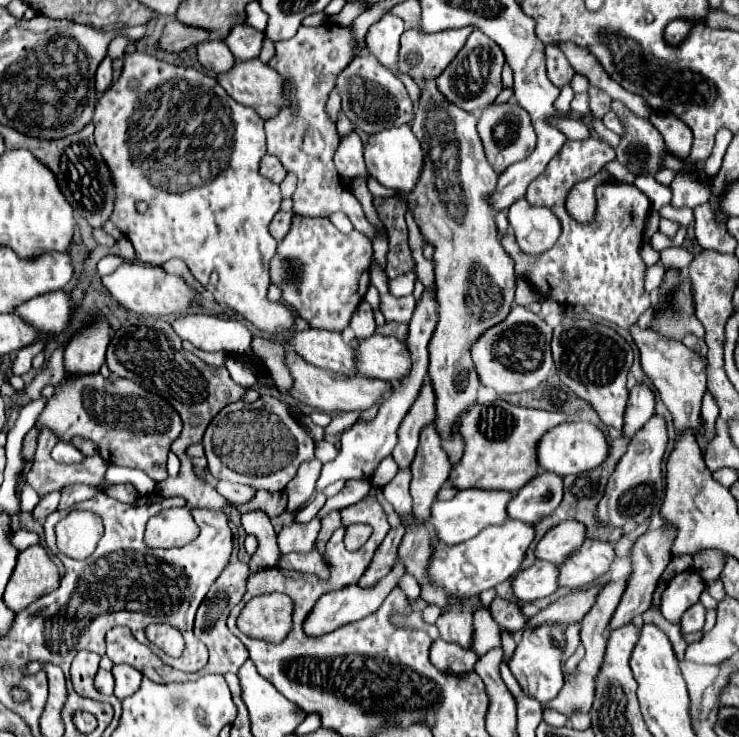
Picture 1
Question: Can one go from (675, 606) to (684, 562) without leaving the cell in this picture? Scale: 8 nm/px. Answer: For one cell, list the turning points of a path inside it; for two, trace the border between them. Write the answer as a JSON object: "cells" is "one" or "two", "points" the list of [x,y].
{"cells":"two","points":[[660,608],[660,600],[668,582],[675,575],[692,568]]}

